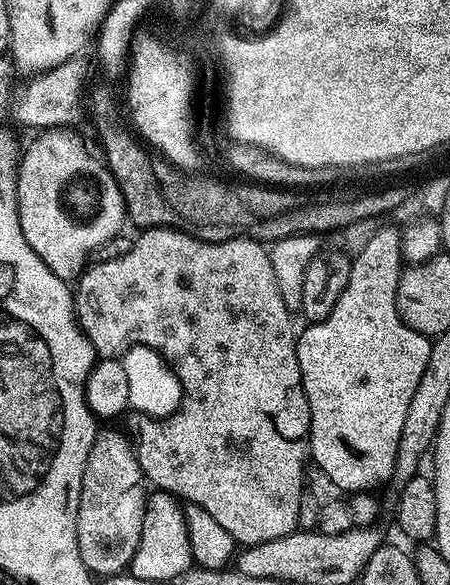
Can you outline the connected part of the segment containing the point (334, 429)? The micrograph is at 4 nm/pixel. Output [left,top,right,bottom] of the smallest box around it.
[297,226,431,492]

